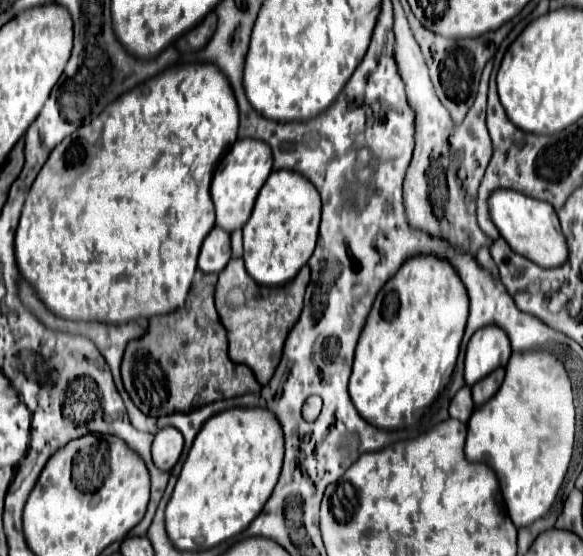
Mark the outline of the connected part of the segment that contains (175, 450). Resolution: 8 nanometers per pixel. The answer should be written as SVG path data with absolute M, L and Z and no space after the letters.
M163 428L155 434L151 454L157 468L165 472L171 470L177 464L181 450L183 450L183 436L177 428Z

